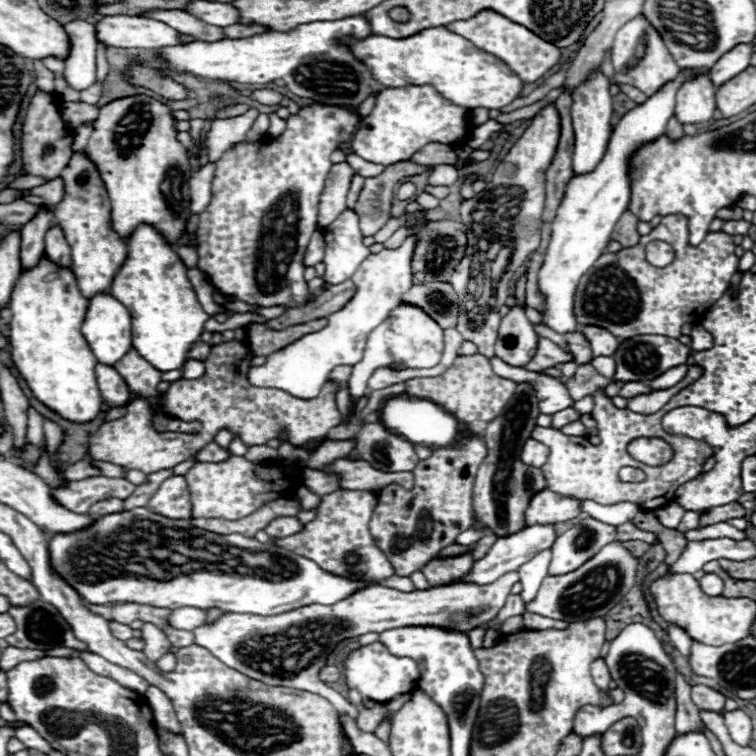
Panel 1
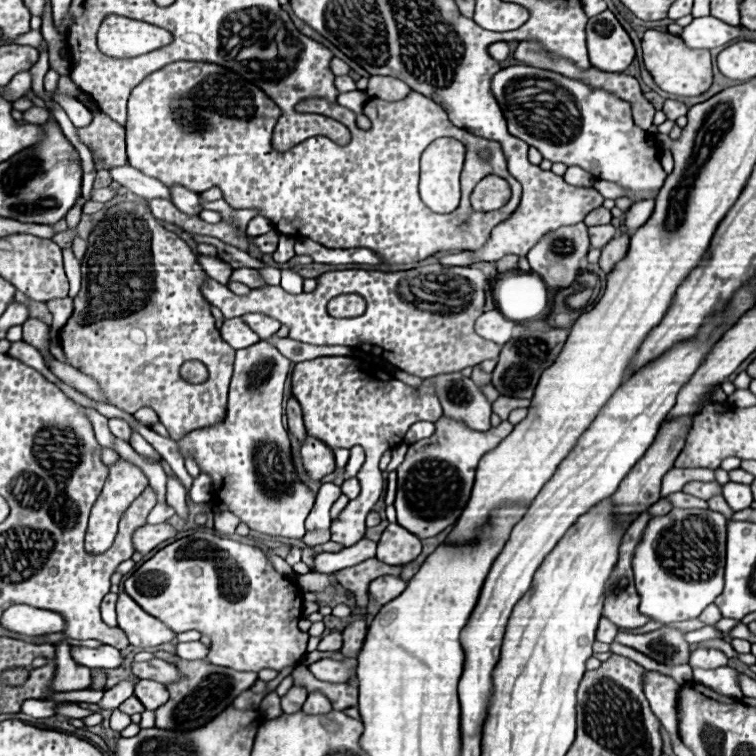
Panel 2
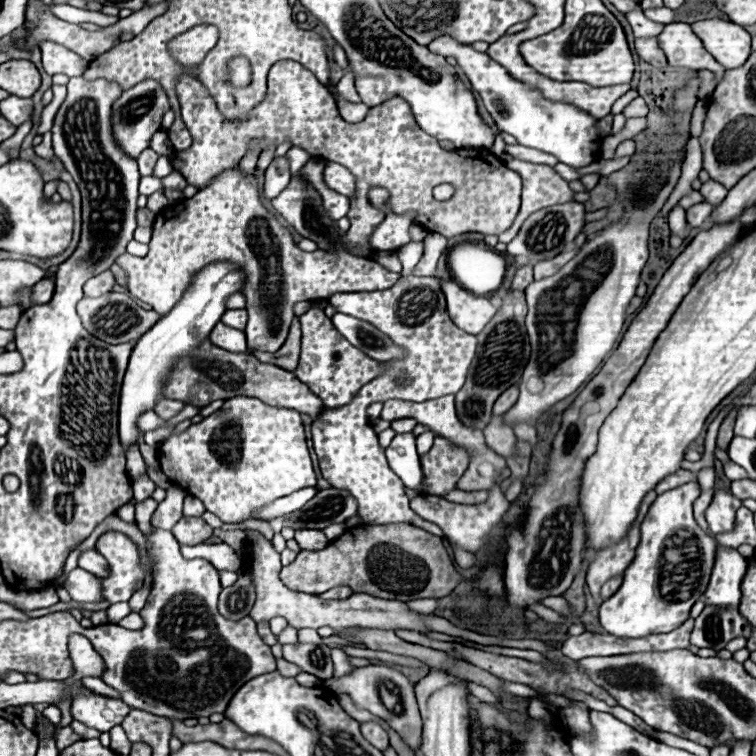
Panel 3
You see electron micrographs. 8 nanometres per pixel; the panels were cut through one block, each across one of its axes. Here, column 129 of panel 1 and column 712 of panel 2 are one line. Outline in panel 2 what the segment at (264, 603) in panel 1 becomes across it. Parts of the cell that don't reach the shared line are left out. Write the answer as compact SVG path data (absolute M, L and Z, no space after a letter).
M672 510L666 516L650 520L644 538L634 554L636 590L640 594L640 612L654 622L672 624L698 618L702 610L722 594L726 560L726 518L714 510Z

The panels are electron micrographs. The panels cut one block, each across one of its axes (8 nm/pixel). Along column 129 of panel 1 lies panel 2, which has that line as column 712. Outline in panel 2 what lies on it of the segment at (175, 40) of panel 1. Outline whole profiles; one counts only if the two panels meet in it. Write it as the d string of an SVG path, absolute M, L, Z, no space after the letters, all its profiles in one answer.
M702 16L694 18L688 26L684 26L680 38L688 48L716 48L726 46L730 40L738 38L742 34L740 26L728 26L726 22L714 18L714 16Z

